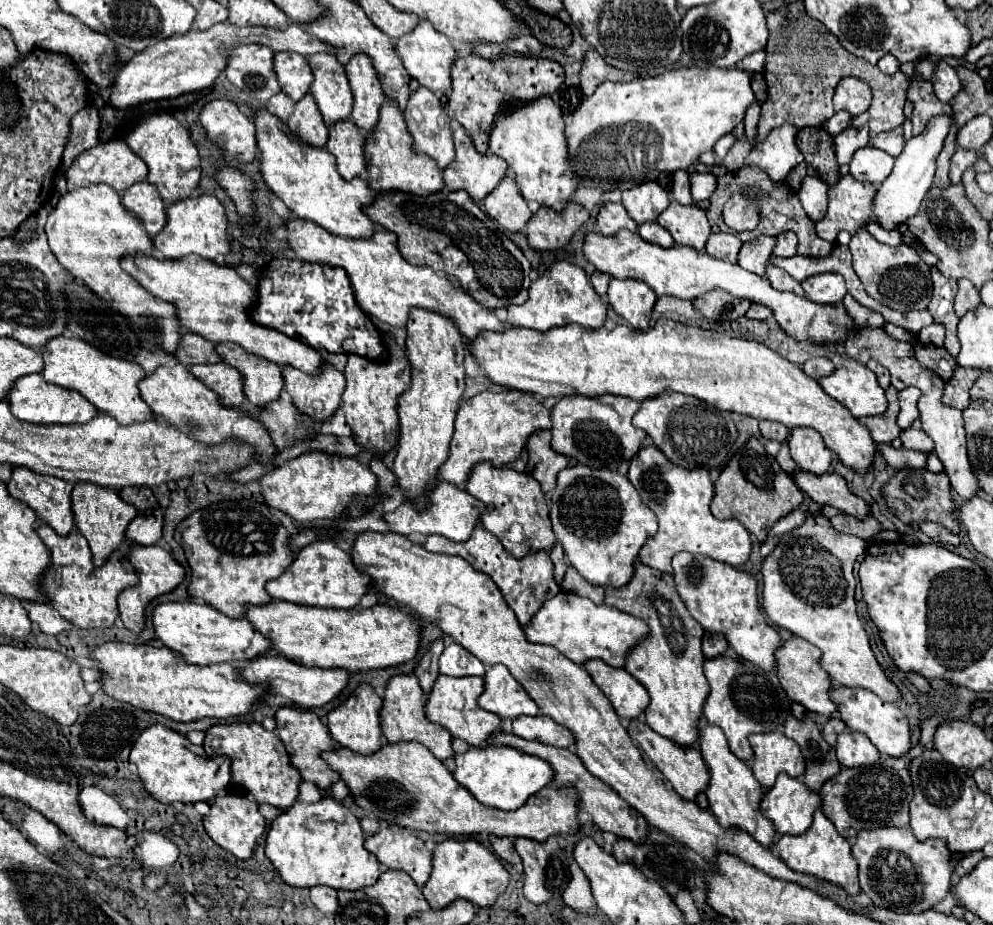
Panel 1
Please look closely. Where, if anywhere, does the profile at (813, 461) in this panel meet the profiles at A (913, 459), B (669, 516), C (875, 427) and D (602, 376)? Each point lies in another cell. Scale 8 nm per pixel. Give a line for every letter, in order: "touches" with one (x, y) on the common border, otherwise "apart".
A: apart
B: apart
C: apart
D: touches (820, 435)

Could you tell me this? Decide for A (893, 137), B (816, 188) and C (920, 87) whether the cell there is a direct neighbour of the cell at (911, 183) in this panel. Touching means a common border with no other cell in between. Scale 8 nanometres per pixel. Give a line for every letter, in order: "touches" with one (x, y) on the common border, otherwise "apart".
A: touches (902, 150)
B: apart
C: touches (929, 119)

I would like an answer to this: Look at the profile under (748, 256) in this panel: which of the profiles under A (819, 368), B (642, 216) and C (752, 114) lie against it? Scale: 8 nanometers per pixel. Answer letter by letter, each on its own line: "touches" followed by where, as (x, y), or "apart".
A: apart
B: apart
C: apart

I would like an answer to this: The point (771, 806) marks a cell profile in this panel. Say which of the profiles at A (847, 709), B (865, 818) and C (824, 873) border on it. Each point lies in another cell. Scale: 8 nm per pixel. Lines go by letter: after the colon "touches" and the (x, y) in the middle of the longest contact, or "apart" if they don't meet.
A: apart
B: touches (819, 798)
C: touches (802, 832)

